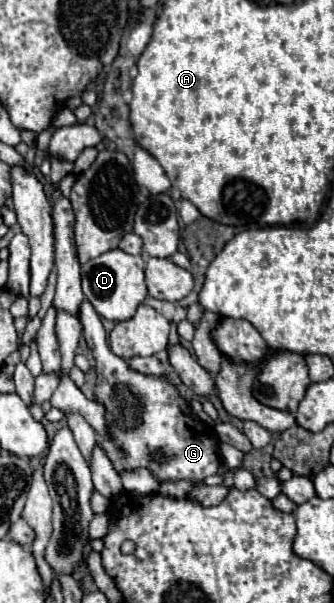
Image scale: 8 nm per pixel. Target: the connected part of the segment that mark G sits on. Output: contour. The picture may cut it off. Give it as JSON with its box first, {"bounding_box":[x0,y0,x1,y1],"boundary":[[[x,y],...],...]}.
{"bounding_box":[79,302,223,482],"boundary":[[[83,302],[79,320],[83,324],[87,346],[95,358],[95,396],[105,406],[109,432],[105,438],[97,438],[97,444],[105,450],[105,454],[109,454],[113,468],[117,472],[147,468],[157,482],[203,482],[207,476],[217,474],[223,458],[219,454],[219,438],[215,428],[193,418],[189,400],[185,400],[167,378],[133,372],[125,360],[115,356],[107,344],[101,318],[89,302]]]}

